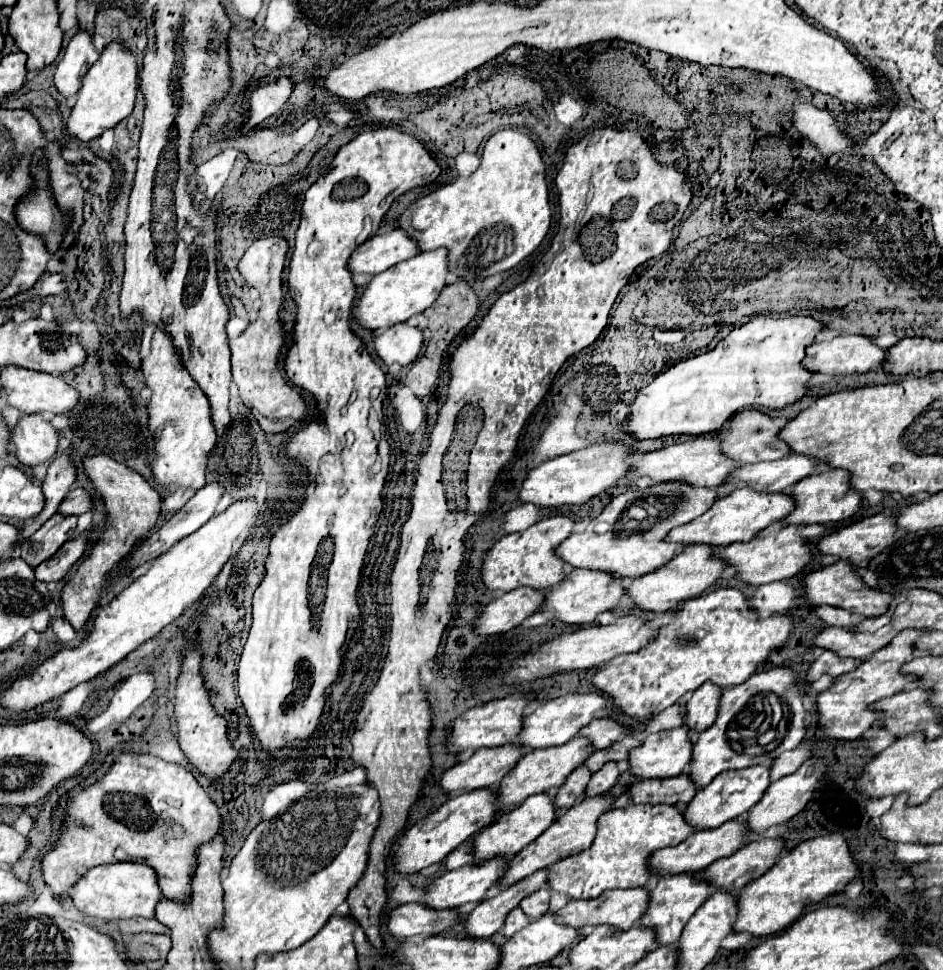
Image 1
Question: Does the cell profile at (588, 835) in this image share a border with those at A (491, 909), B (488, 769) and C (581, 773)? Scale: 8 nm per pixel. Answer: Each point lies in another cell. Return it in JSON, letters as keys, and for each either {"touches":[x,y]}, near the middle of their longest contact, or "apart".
{"A":{"touches":[528,876]},"B":"apart","C":{"touches":[573,805]}}

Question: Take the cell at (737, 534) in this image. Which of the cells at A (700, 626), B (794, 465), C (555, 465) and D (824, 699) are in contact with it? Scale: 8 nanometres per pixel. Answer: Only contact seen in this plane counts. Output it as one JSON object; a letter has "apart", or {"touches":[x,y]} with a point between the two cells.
{"A":"apart","B":{"touches":[753,490]},"C":"apart","D":"apart"}

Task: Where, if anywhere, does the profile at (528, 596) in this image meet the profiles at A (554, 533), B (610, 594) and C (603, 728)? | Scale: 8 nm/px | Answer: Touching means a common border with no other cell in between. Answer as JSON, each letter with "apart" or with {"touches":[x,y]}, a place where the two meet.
{"A":{"touches":[521,587]},"B":{"touches":[542,600]},"C":"apart"}

